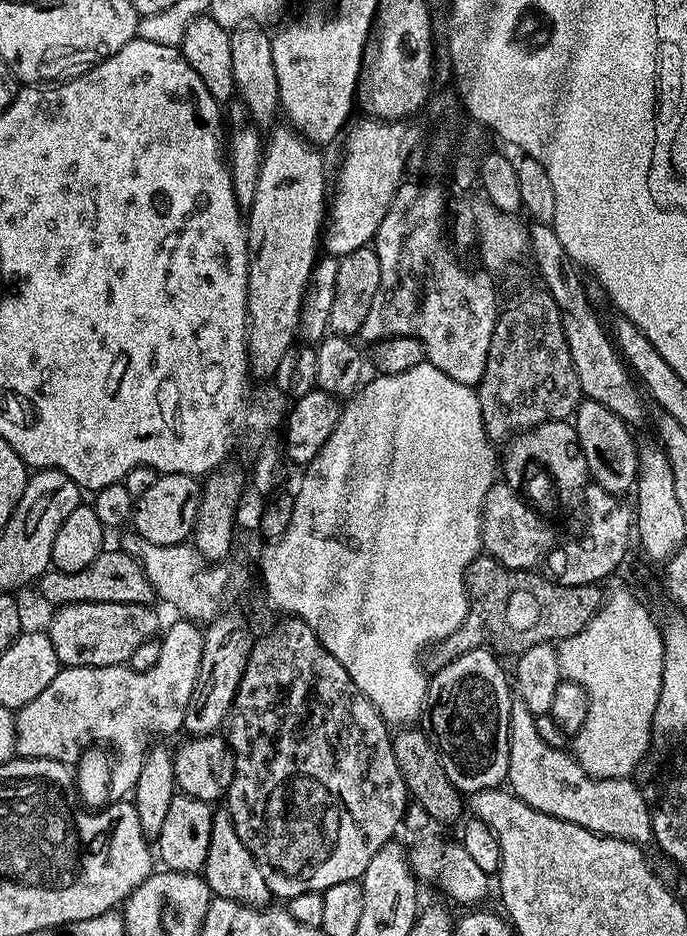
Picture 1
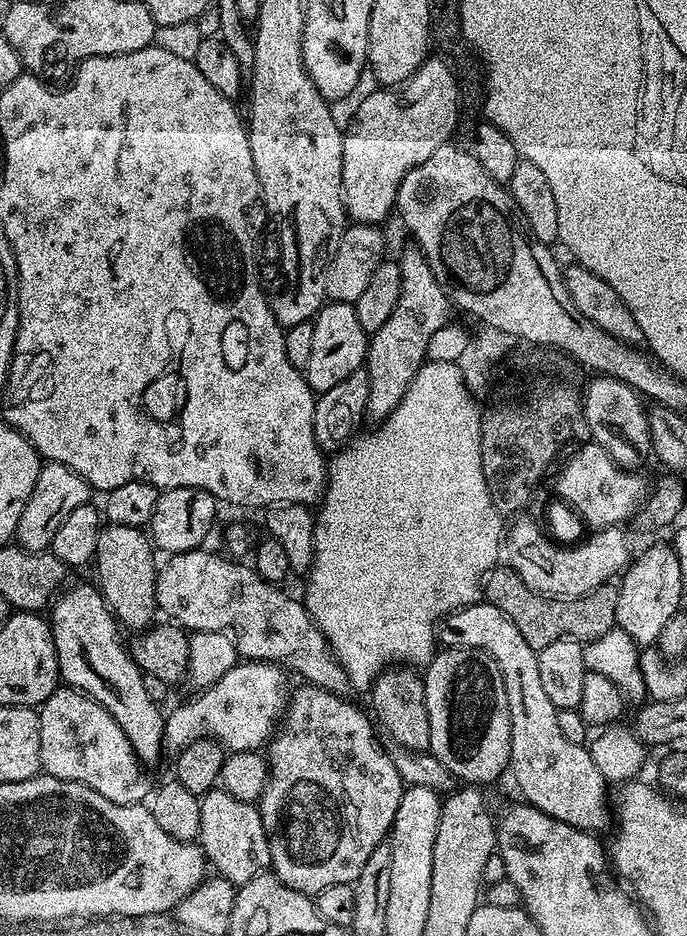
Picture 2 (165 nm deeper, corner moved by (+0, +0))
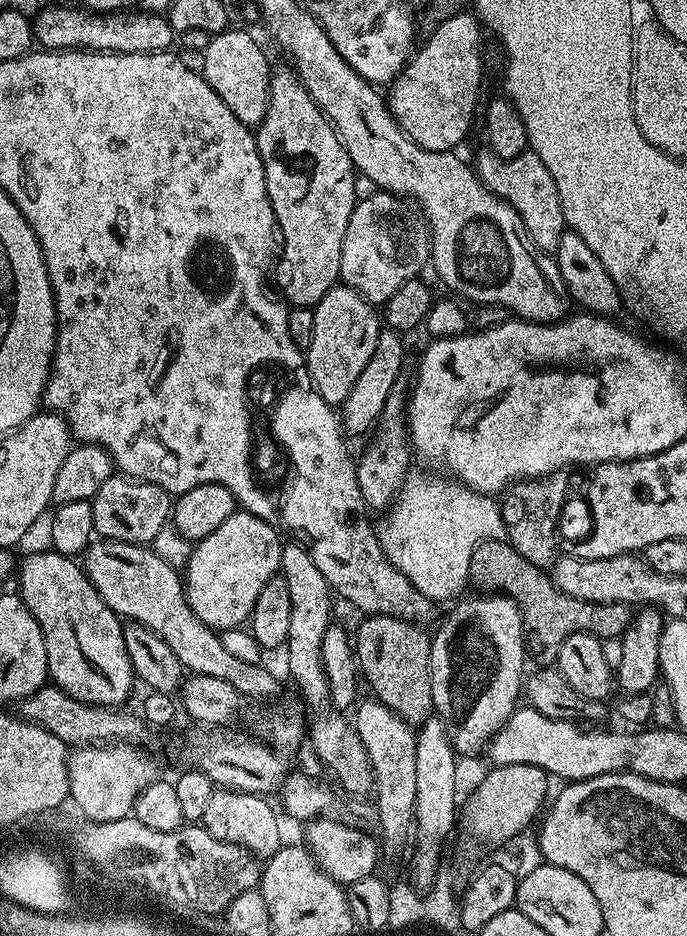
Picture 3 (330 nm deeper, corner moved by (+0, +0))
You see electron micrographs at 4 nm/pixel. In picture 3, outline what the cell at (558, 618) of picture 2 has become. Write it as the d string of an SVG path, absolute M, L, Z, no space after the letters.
M507 539L487 540L482 542L470 554L470 570L468 579L471 587L481 588L484 594L503 594L515 604L524 623L526 652L540 666L548 666L555 661L560 652L562 642L570 638L570 634L588 632L591 636L605 642L615 641L623 637L634 615L627 604L595 604L578 598L570 598L552 583L551 575L545 569L534 566L514 550Z

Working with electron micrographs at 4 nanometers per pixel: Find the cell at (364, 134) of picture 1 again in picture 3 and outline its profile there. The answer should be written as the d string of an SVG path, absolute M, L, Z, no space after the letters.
M465 10L431 30L432 37L415 49L400 75L392 81L392 93L387 93L386 103L397 124L418 146L450 152L457 147L455 144L463 142L476 112L480 79L484 76L484 60L480 57L482 24L471 11Z

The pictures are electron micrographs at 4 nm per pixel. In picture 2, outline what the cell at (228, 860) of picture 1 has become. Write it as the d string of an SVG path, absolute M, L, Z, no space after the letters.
M217 786L200 797L202 826L198 843L204 852L205 861L214 867L215 875L226 878L231 884L242 885L250 878L265 875L272 867L270 842L266 826L262 826L259 807L253 802L242 802L234 794Z

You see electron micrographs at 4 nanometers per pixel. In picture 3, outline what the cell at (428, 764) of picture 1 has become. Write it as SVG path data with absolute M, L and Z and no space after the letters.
M368 616L354 632L354 659L359 675L372 687L371 695L398 714L407 724L419 726L433 715L432 671L430 654L432 641L419 624L402 622L389 616Z

